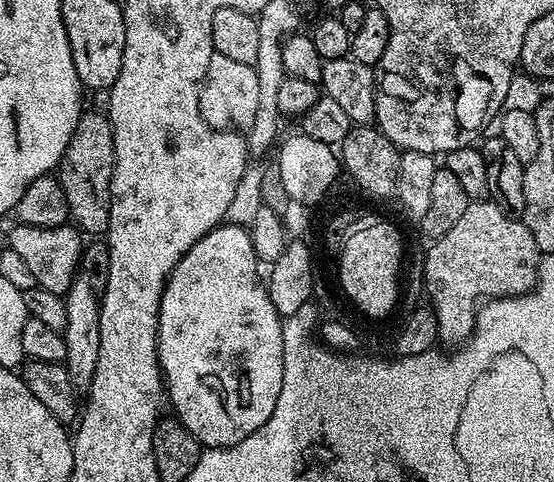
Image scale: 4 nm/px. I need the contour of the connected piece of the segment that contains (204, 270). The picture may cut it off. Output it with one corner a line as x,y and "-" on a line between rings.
222,224
212,230
210,234
205,234
198,240
184,256
179,260
177,267
170,272
169,277
165,279
165,287
163,288
163,296
159,304
159,324
157,325
157,359
161,365
161,376
163,379
164,389
167,391
167,402
174,406
176,411
175,417
185,426
187,432
200,442
202,447
212,448
214,446
230,446
231,444
239,444
239,440
247,440
247,436
251,436
251,432
255,432
259,428
263,428
263,424
267,424
267,420
271,416
271,412
275,412
275,404
279,401
279,388
283,388
283,332
281,331
282,315
277,313
275,304
271,304
269,299
269,291
266,283
263,281
263,274
260,274
259,263
255,256
255,248
251,244
251,236
248,229
243,226
235,226
232,224

